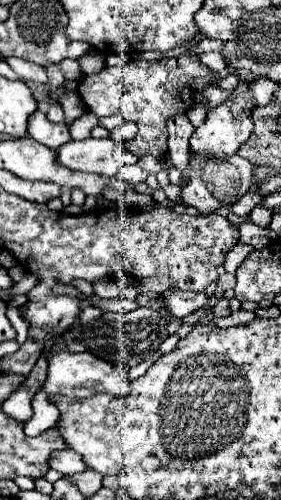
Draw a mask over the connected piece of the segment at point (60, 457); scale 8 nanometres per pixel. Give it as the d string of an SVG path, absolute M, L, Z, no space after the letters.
M71 448L61 450L61 452L55 452L51 456L51 462L49 464L51 464L53 470L59 470L65 476L73 476L73 474L79 474L79 472L85 472L87 470L87 464L83 462L83 458L77 452L73 452Z

